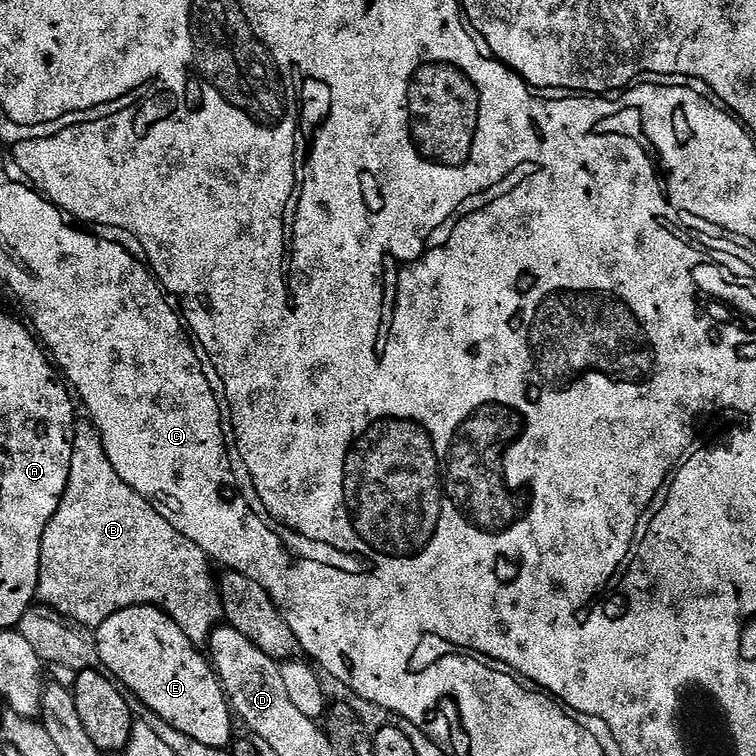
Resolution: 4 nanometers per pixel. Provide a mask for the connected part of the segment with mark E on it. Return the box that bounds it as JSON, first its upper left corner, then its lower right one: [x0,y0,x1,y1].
[94,606,234,746]

